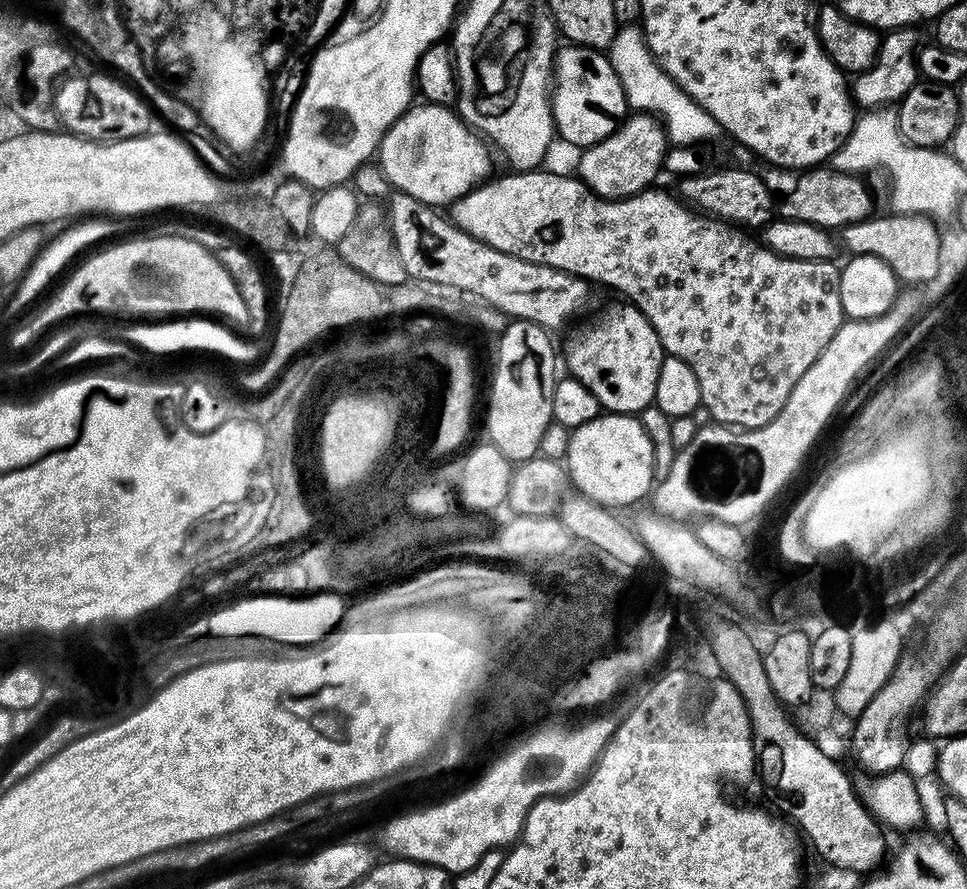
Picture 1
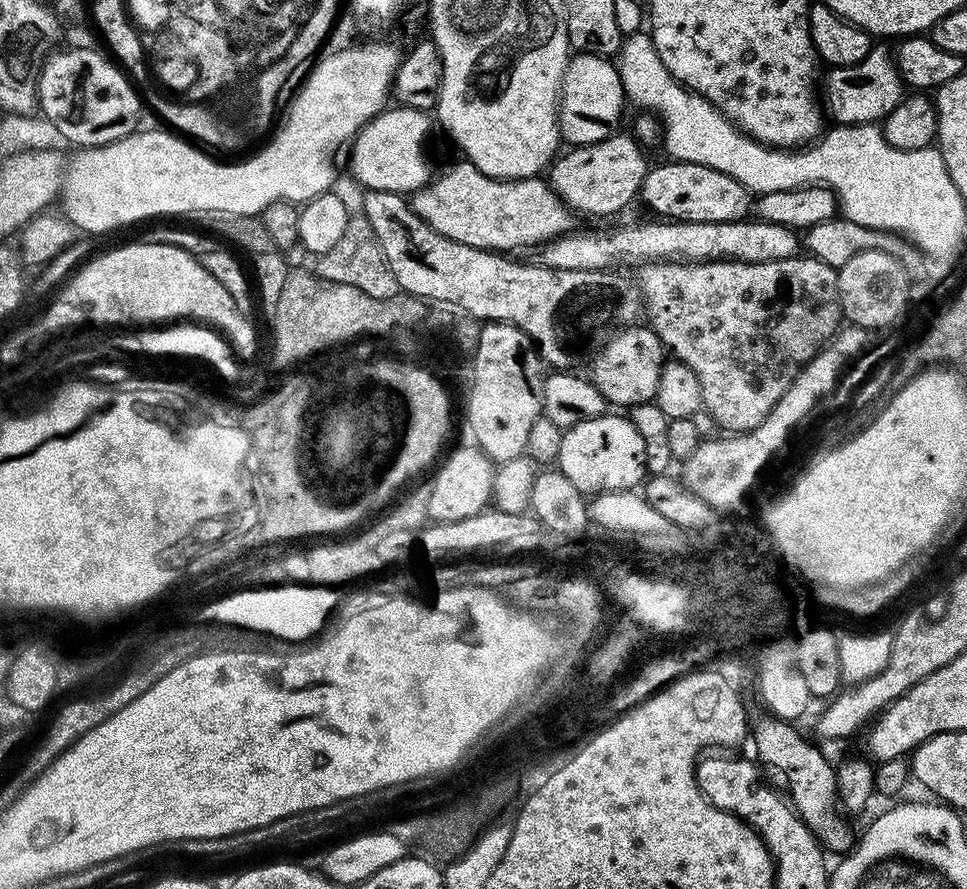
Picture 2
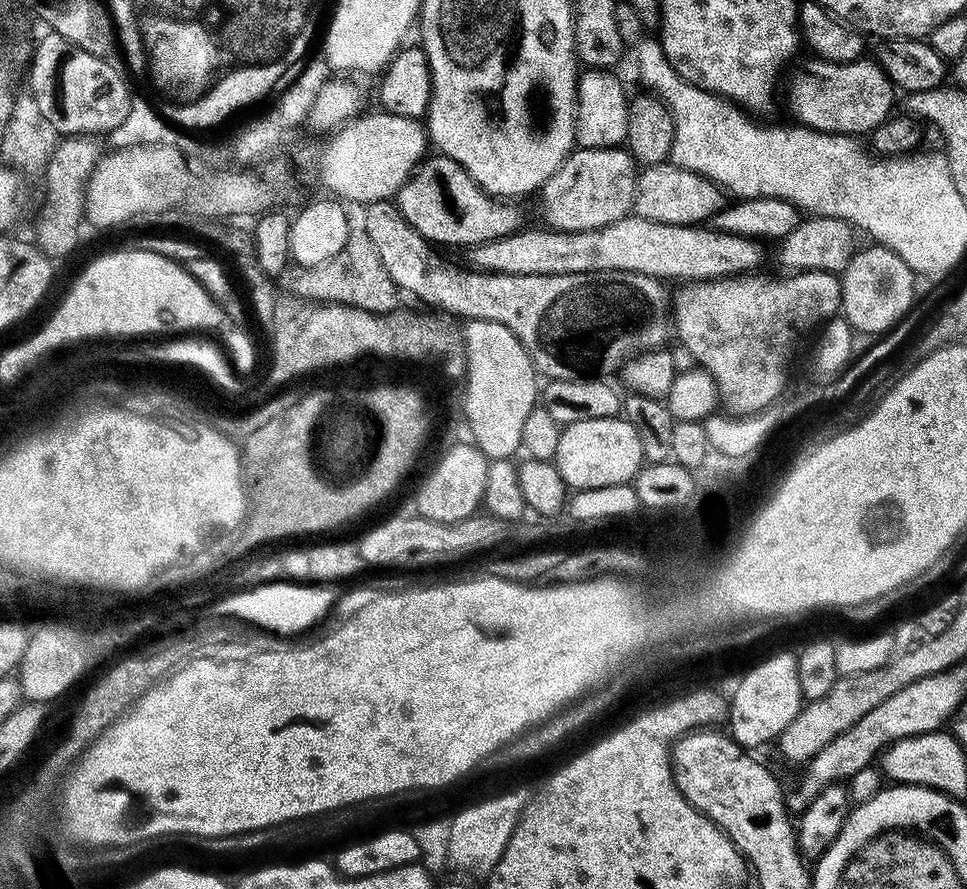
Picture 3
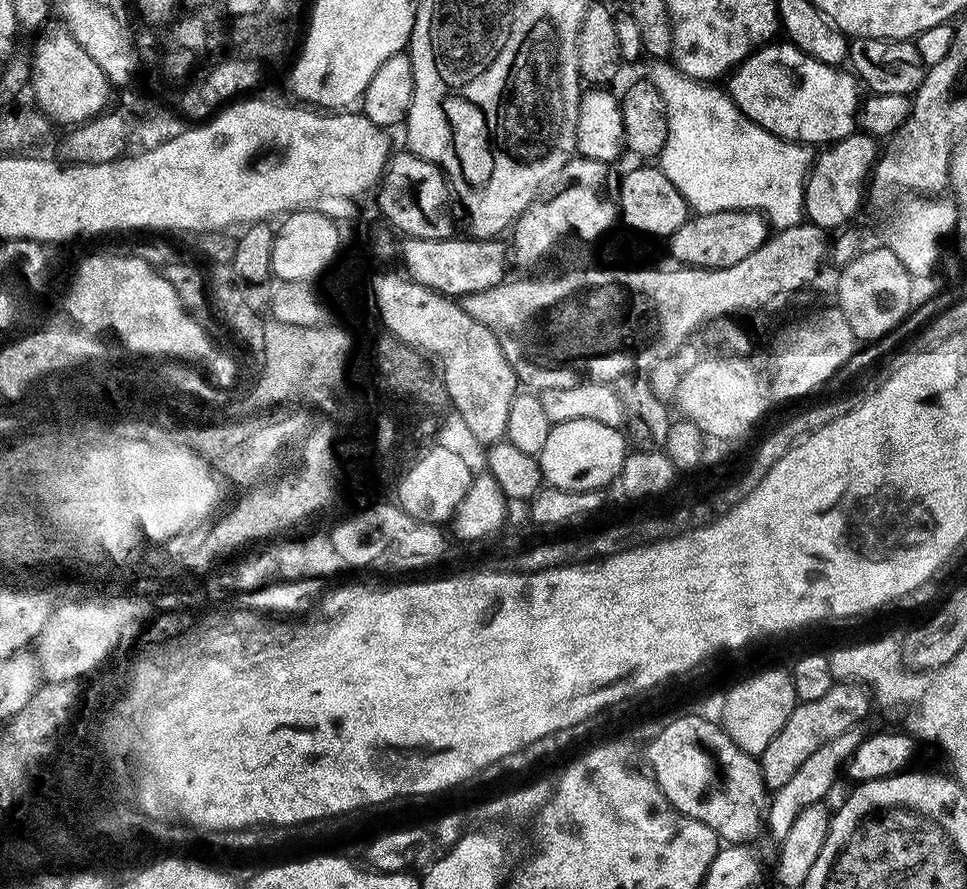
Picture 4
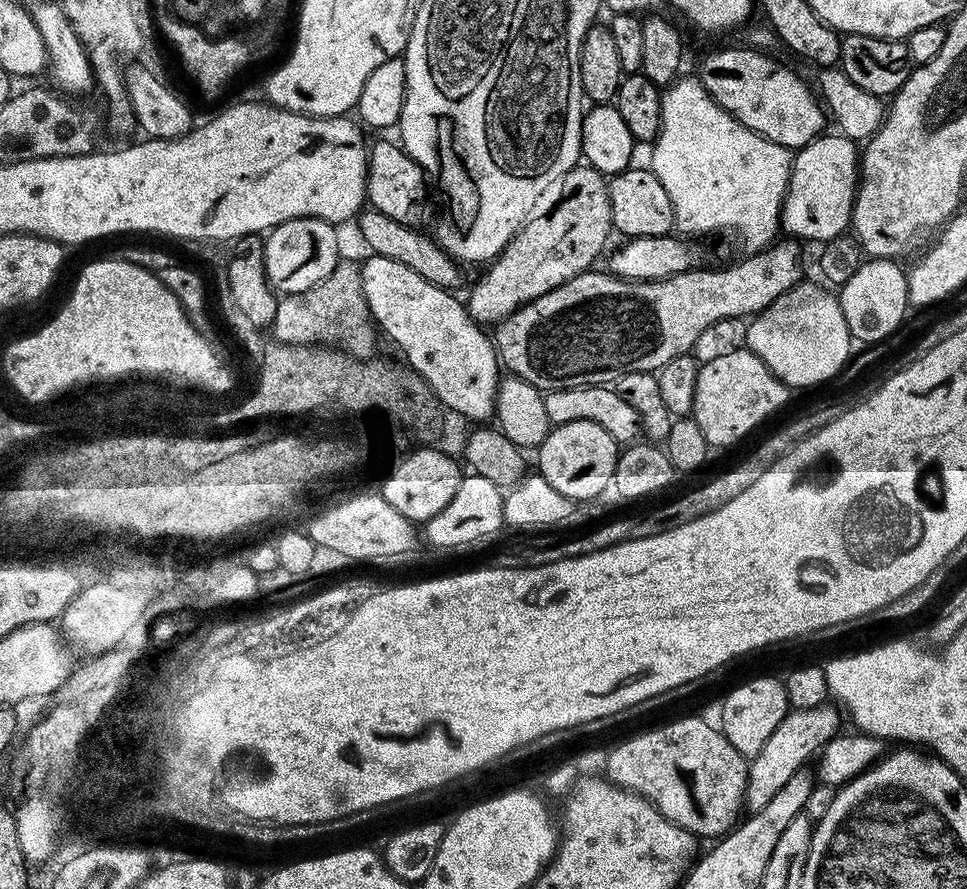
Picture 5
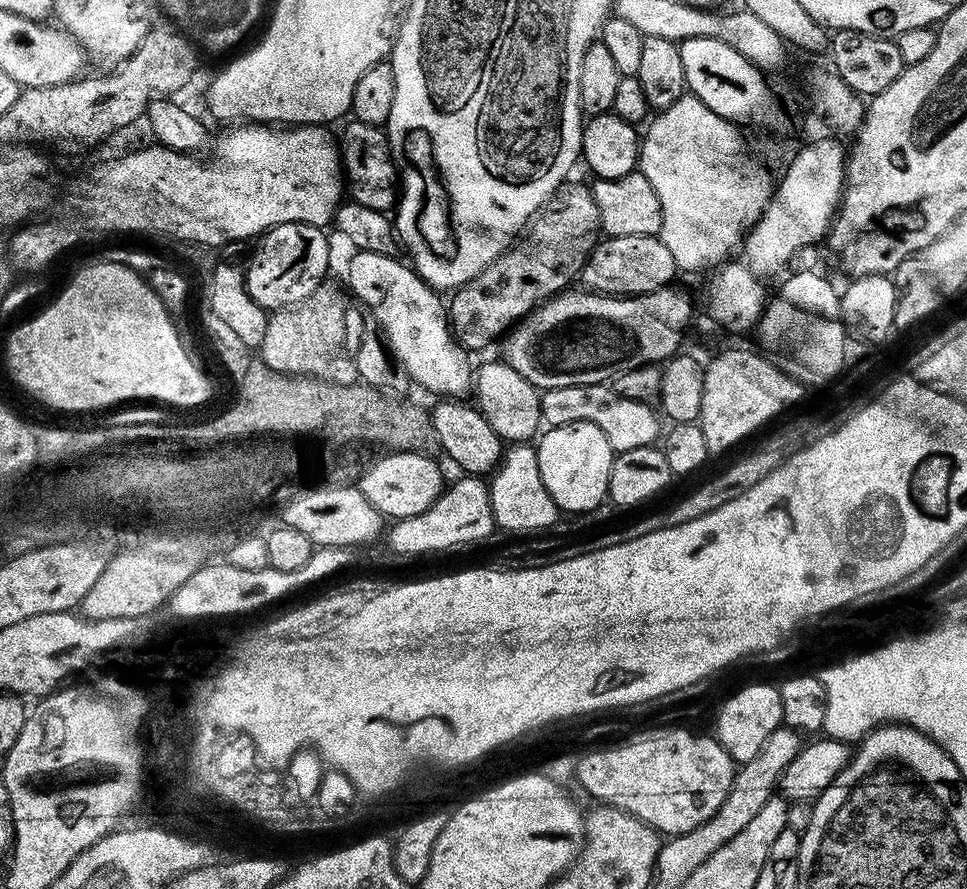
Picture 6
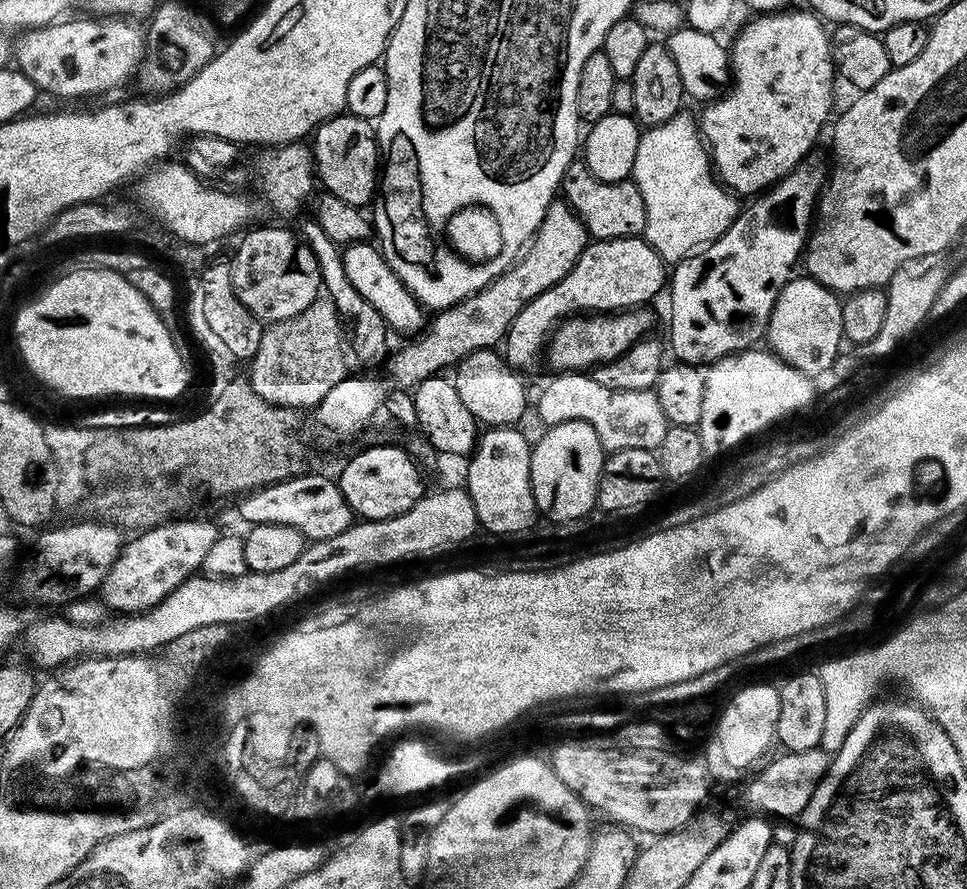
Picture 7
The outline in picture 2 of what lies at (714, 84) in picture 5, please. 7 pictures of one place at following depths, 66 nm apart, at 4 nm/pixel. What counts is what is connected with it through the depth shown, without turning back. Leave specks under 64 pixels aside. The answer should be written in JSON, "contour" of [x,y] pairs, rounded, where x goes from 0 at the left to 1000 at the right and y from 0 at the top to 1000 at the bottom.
{"contour":[[[910,52],[903,54],[896,61],[896,65],[891,65],[891,70],[887,70],[883,74],[875,74],[874,76],[860,76],[857,85],[850,90],[850,112],[856,116],[855,129],[861,130],[866,141],[871,139],[906,139],[913,136],[915,130],[920,128],[920,124],[925,124],[925,119],[929,119],[931,114],[937,107],[937,96],[932,87],[930,76],[921,57]]]}

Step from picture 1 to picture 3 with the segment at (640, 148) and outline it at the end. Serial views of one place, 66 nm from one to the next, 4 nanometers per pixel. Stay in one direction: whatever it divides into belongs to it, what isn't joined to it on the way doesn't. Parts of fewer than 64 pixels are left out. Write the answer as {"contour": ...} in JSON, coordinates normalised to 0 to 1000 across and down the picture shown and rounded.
{"contour":[[[644,165],[602,166],[588,171],[578,191],[557,213],[563,247],[576,261],[605,261],[639,250],[654,238],[660,186]]]}

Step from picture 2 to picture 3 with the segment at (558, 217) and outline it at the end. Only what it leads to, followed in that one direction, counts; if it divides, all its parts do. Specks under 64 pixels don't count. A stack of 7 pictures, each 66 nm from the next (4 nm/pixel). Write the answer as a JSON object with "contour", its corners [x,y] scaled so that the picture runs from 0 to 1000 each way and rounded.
{"contour":[[[451,173],[448,177],[448,180],[443,178],[430,186],[426,197],[411,214],[407,222],[410,235],[416,241],[416,245],[424,250],[424,254],[428,254],[428,259],[432,259],[432,263],[436,263],[438,270],[451,277],[456,277],[455,274],[487,277],[513,270],[516,265],[523,265],[539,255],[537,241],[532,235],[524,234],[521,231],[524,228],[506,220],[504,216],[494,211],[477,184],[469,182],[464,175]]]}

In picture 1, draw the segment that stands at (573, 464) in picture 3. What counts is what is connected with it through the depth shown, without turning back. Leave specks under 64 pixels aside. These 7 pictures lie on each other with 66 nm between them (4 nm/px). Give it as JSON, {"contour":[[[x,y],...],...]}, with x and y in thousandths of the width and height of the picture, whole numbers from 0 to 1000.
{"contour":[[[622,466],[595,483],[585,495],[585,531],[592,534],[596,543],[595,552],[626,574],[639,574],[637,571],[660,566],[666,557],[669,559],[676,544],[674,530],[678,526],[678,516],[680,510],[677,502],[672,497],[661,471],[654,466]]]}

